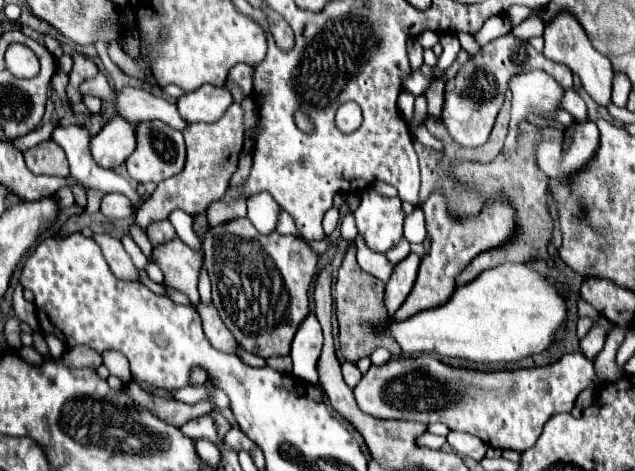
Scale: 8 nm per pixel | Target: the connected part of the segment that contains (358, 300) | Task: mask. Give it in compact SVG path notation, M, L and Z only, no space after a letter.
M349 247L335 283L335 315L339 321L339 345L347 361L357 363L359 357L371 355L375 347L387 347L391 353L399 353L399 345L395 345L395 341L391 341L391 337L383 333L383 325L387 325L389 321L383 297L385 297L385 283L365 273L355 261L355 247Z

